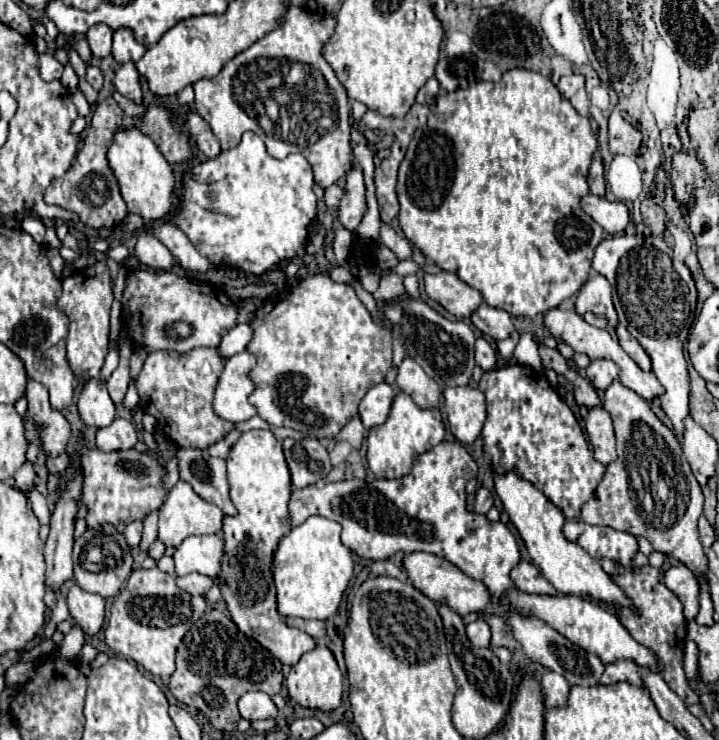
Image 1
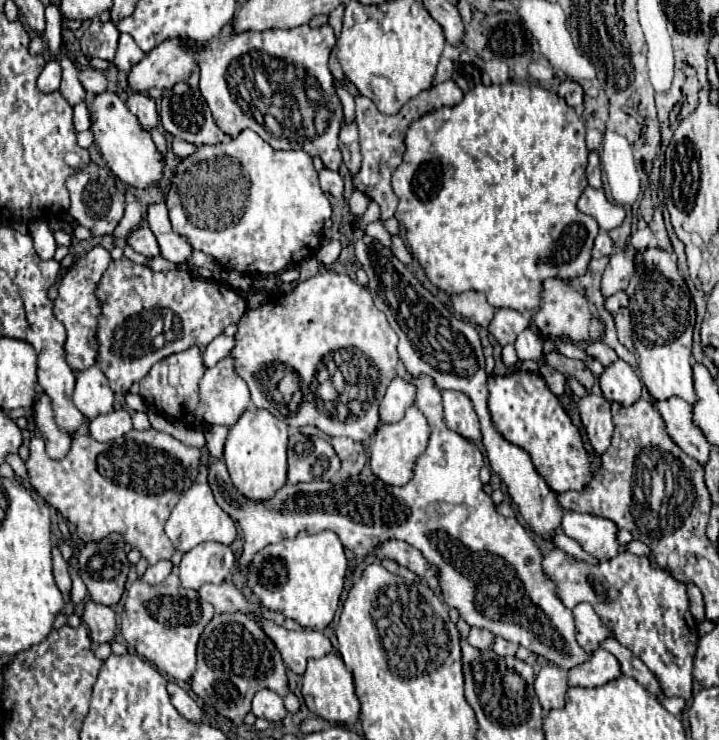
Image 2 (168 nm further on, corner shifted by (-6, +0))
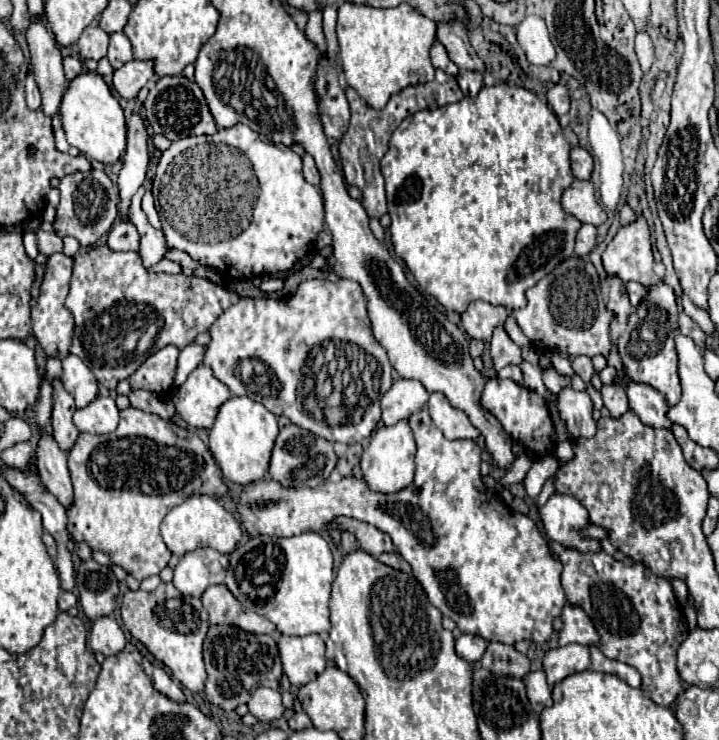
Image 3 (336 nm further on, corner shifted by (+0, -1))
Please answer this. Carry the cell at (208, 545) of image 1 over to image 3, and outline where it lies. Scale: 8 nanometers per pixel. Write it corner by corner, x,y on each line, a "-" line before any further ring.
214,548
186,552
174,568
174,586
184,596
202,596
212,584
222,584
228,568
228,556

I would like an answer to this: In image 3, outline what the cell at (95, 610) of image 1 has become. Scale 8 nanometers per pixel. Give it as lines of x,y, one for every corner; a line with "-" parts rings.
100,616
92,622
90,646
94,648
94,652
102,652
104,656
118,654
126,646
124,632
112,616

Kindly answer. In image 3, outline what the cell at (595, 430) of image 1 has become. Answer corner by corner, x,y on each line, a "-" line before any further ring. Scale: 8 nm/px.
562,388
558,394
558,412
566,422
568,432
574,438
592,438
596,434
596,422
592,418
592,400
588,392
576,392
572,388

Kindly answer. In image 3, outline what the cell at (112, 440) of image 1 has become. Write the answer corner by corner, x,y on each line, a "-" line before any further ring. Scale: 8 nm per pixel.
98,396
86,408
76,410
74,424
80,432
88,434
110,434
118,428
118,406
110,396

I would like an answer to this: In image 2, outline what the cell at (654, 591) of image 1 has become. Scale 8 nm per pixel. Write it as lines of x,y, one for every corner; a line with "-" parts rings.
554,547
550,555
544,557
544,571
556,581
558,595
568,609
574,609
578,603
590,603
594,611
604,619
604,627
612,631
612,635
620,641
620,645
628,647
632,655
644,661
644,665
656,677
660,689
666,697
680,697
684,701
692,699
692,667
694,667
694,653
698,645
698,623
694,621
688,609
688,595
686,585
672,579
664,569
658,569
650,563
648,557
636,557
628,551
620,551
614,559
590,565
580,561
562,549

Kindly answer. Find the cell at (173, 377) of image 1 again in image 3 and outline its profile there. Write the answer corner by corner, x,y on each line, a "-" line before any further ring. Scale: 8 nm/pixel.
166,346
154,352
136,372
130,376
132,390
148,390
154,394
170,396
174,390
174,376
178,366
180,350
176,346

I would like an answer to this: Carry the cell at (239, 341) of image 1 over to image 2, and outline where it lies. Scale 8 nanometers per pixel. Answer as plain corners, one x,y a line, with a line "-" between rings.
218,335
216,339
212,339
212,343
204,349
204,367
214,367
220,359
224,359
230,349
234,347
234,339
226,337
226,335

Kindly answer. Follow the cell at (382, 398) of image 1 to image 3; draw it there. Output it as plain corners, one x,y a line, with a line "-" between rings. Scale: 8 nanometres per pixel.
400,378
382,396
382,420
386,426
394,426
398,420
410,418
414,412
422,410
428,402
428,392
418,384
418,380

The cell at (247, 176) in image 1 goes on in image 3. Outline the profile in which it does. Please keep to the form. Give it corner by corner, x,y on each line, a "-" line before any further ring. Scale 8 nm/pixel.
236,124
232,128
218,130
214,136
190,136
186,140
172,142
172,146
166,152
162,152
160,164
158,164
156,174
154,174
154,186
158,186
156,206
158,206
158,214
160,214
160,220
162,220
162,230
166,234
168,246
184,250
184,252
190,254
192,260
196,260
204,266
216,268
218,272
228,274
232,278
256,278
256,276
262,276
262,274
276,274
276,272
290,270
300,258
304,258
310,252
310,248
316,242
318,232
324,228
322,192
316,186
308,184
304,180
304,176
302,176
302,158
294,150
290,150
282,144
272,144
266,136
260,136
258,132
250,130
244,124

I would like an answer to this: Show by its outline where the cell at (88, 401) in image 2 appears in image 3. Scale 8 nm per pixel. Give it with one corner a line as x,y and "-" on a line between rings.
74,354
66,356
62,362
64,374
62,384
66,392
76,400
76,408
86,408
98,396
98,382
90,368

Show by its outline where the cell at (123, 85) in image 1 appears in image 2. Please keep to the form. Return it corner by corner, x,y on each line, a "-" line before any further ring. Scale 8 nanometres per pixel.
132,93
126,101
132,115
136,115
140,127
144,131
152,131
158,125
158,113
154,101
146,93

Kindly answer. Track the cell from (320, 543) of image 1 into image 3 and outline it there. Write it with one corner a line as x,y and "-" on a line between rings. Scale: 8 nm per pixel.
306,532
292,538
268,538
268,536
250,538
246,544
238,546
230,554
230,568
224,584
246,608
274,622
278,632
288,636
306,636
306,634
326,634
330,630
328,602
330,602
332,582
334,582
334,564
328,542
316,532

